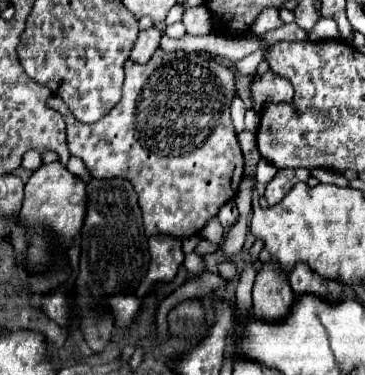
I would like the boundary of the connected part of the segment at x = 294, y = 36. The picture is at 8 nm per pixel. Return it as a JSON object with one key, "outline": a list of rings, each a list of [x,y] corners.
{"outline":[[[291,23],[291,25],[281,25],[281,27],[271,29],[265,35],[261,35],[261,43],[265,47],[275,45],[279,41],[307,41],[307,33],[299,25]]]}

